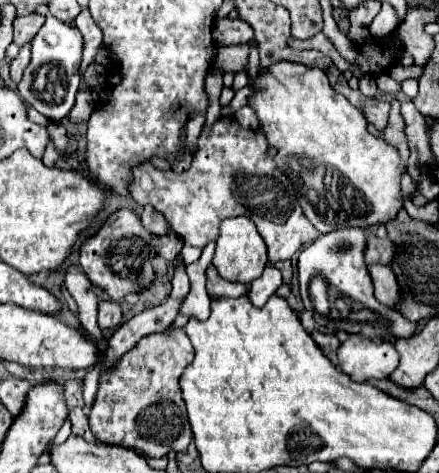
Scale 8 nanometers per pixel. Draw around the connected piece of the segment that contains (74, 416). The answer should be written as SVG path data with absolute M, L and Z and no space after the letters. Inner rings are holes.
M72 408L68 420L72 422L72 434L76 434L76 436L84 436L84 438L88 438L90 442L98 442L98 440L94 438L94 434L90 432L88 416L86 416L84 410L80 410L80 408Z

